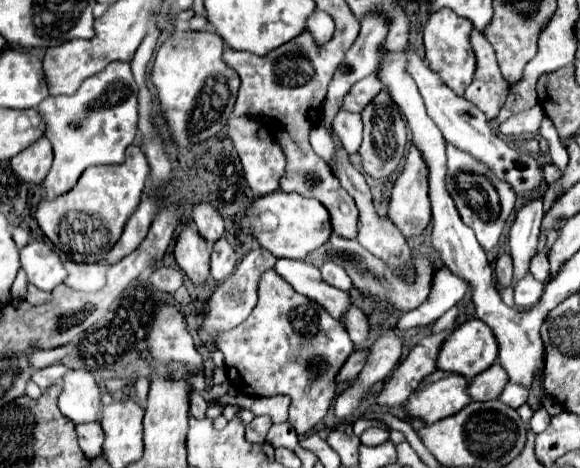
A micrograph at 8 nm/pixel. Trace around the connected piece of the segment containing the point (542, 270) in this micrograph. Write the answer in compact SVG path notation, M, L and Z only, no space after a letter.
M542 252L534 256L534 260L530 264L530 272L534 274L536 280L540 280L540 282L546 280L546 276L548 276L548 260L546 260L546 256Z

